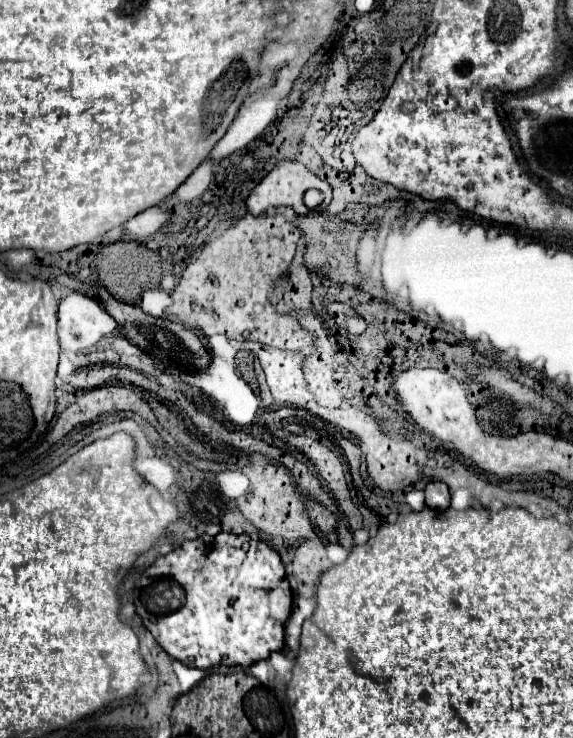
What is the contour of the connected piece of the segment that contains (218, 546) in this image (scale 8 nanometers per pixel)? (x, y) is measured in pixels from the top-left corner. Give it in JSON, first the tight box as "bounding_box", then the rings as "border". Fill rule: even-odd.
{"bounding_box":[138,534,292,668],"border":[[[226,534],[218,536],[200,536],[196,540],[186,540],[180,548],[172,550],[166,556],[160,556],[154,566],[142,572],[138,582],[138,614],[144,618],[144,626],[152,632],[156,642],[176,660],[192,668],[212,668],[212,666],[242,666],[250,668],[258,660],[266,660],[272,652],[280,652],[286,640],[286,622],[292,612],[292,590],[288,584],[286,568],[280,560],[280,554],[262,540],[250,536]],[[168,578],[178,582],[184,592],[184,604],[176,610],[154,610],[144,612],[150,604],[152,586],[158,582],[162,590],[168,586]]]}

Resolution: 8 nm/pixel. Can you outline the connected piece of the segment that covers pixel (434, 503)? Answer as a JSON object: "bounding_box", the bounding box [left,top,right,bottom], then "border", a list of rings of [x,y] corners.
{"bounding_box":[424,482,450,512],"border":[[[430,482],[424,490],[426,506],[438,512],[444,512],[450,506],[450,492],[444,482]]]}

